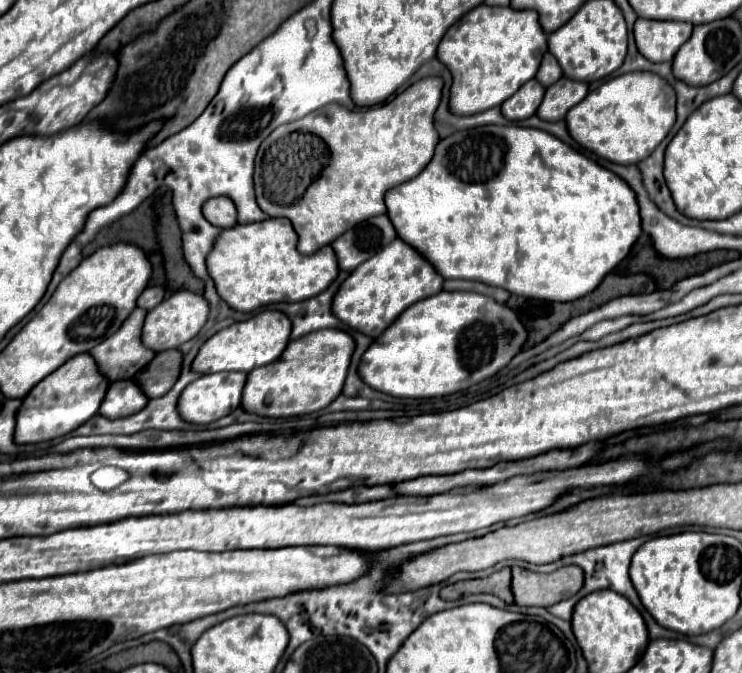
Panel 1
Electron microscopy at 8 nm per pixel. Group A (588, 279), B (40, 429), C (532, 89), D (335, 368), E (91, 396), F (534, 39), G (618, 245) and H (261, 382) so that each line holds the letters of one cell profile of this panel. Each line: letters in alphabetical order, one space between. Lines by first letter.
A G
B E
C
D H
F

